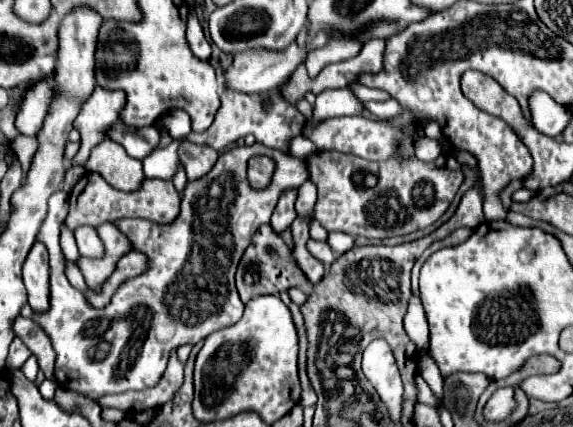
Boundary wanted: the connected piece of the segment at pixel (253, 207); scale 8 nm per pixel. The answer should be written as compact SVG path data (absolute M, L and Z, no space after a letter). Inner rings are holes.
M253 143L251 147L247 145L233 147L223 155L219 155L215 169L211 169L207 177L195 183L187 183L187 189L181 197L181 213L173 223L167 225L167 229L163 229L163 225L159 223L151 223L145 219L117 221L115 225L131 239L133 249L149 257L147 273L125 281L105 309L71 311L71 307L67 307L67 299L63 297L51 297L51 307L43 315L35 315L29 309L29 305L23 307L23 317L31 317L33 321L37 321L51 337L53 349L57 351L57 361L55 361L57 383L69 391L89 397L91 401L99 401L103 395L115 395L129 389L141 391L159 383L159 377L165 373L171 351L179 349L181 345L197 345L213 331L237 323L245 309L235 289L237 263L245 253L247 245L251 243L255 231L261 225L269 223L279 193L283 193L283 189L289 187L301 187L307 175L309 171L305 161L287 157L285 153L279 153L275 149L267 149L261 143ZM255 155L267 155L275 161L273 179L265 189L253 189L247 181L247 161ZM143 287L151 289L153 295L151 297L141 295Z

